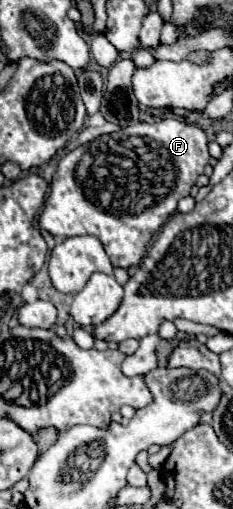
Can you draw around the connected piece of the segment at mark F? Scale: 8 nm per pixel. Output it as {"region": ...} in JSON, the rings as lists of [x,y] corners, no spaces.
{"region":[[[163,119],[153,125],[135,123],[119,129],[117,133],[101,135],[95,141],[89,141],[61,157],[57,165],[57,179],[53,179],[51,193],[45,199],[43,211],[39,215],[39,227],[61,239],[93,235],[103,243],[113,267],[127,269],[139,265],[153,235],[175,213],[177,201],[189,195],[189,189],[195,185],[207,163],[209,151],[203,129],[177,119]]]}

